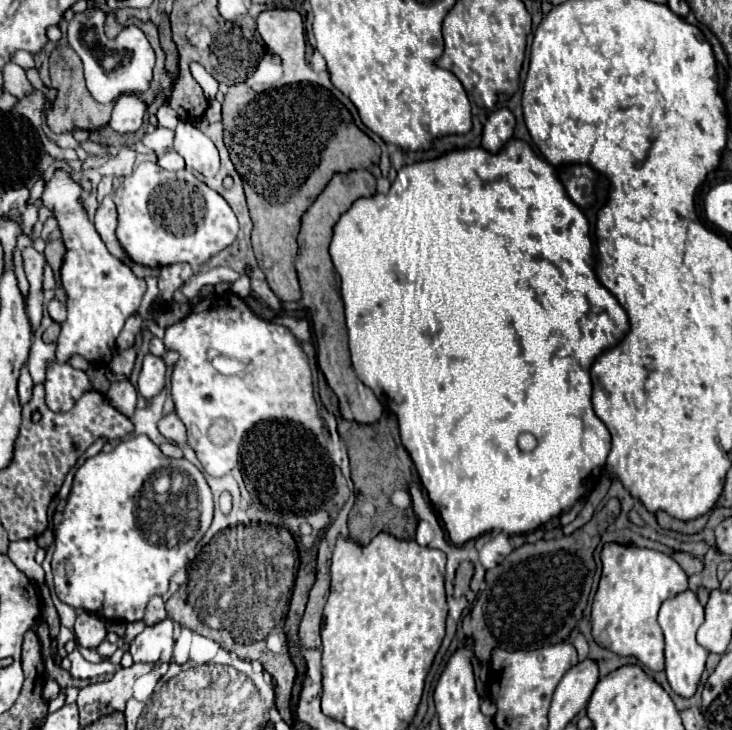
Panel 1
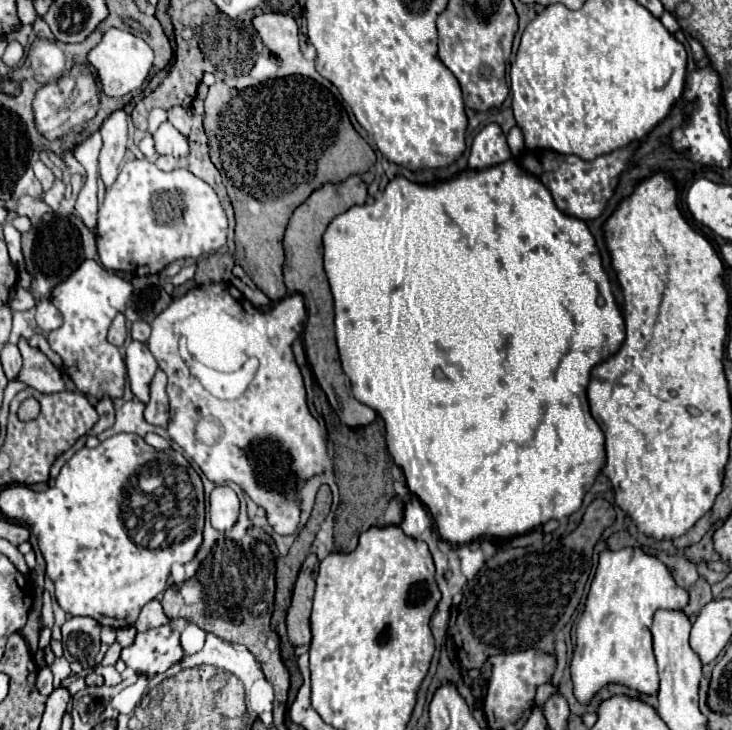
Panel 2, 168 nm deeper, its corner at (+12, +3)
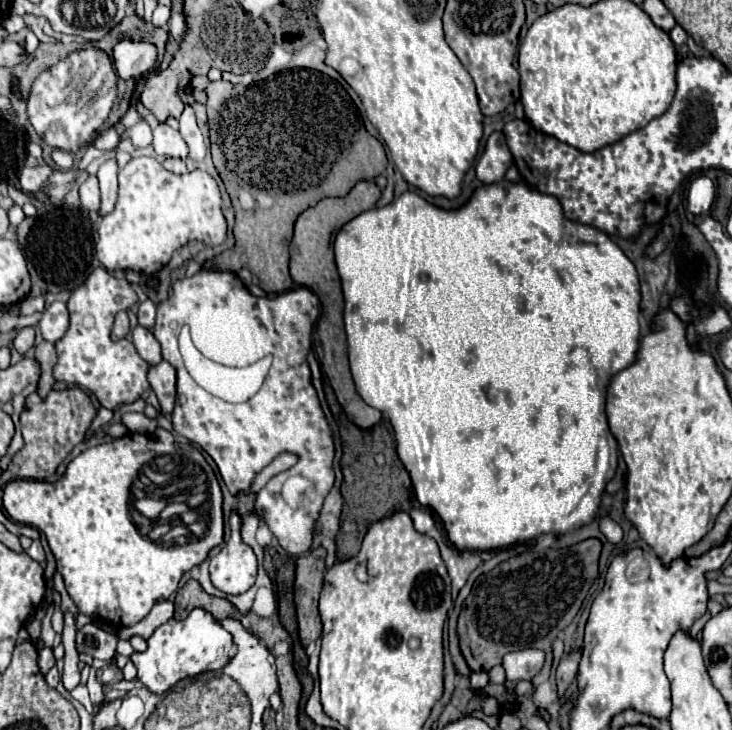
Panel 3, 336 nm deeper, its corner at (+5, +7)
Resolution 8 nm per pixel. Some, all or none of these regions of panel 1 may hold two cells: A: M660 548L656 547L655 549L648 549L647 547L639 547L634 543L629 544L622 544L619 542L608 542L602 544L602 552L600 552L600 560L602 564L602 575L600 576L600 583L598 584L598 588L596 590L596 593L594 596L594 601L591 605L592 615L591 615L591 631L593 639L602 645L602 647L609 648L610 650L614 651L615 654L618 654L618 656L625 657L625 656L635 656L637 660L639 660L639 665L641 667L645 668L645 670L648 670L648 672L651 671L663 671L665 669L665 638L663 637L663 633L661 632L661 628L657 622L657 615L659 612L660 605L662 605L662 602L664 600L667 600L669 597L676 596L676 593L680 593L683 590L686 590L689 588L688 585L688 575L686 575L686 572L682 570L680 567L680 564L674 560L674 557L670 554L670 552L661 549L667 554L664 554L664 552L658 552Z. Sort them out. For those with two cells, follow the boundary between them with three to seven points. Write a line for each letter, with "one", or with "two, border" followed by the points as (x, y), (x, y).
A: one

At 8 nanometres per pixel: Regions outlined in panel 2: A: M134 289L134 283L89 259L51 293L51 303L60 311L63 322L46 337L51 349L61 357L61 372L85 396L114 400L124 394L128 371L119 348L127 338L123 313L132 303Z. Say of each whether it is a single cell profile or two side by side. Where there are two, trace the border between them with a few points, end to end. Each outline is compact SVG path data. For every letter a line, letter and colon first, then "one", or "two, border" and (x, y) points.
A: two, border (122, 314), (120, 312), (111, 321), (106, 333), (106, 338), (112, 344), (119, 347)

